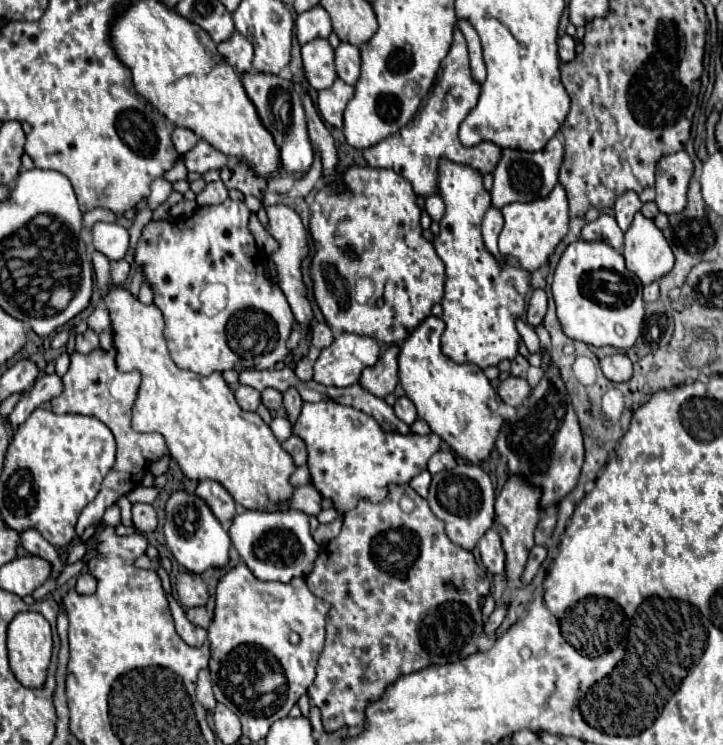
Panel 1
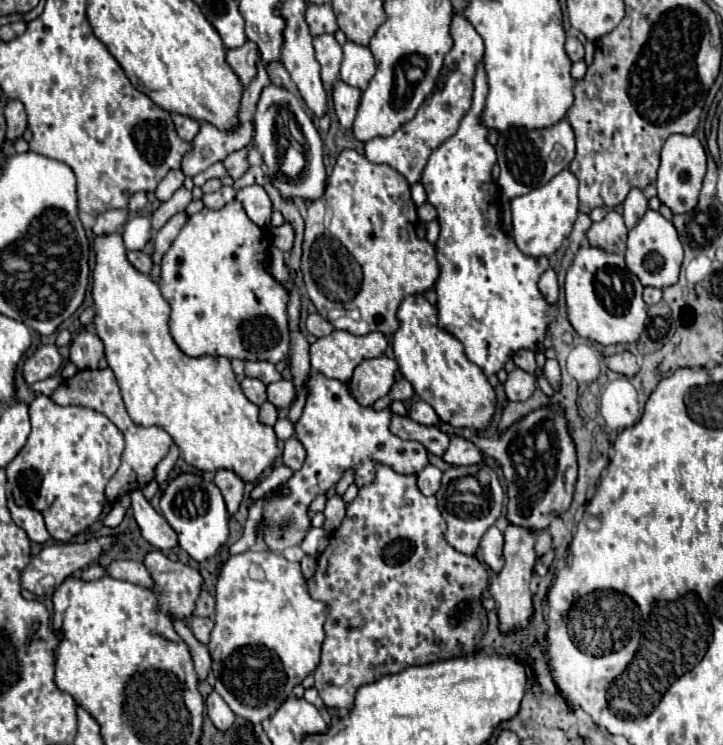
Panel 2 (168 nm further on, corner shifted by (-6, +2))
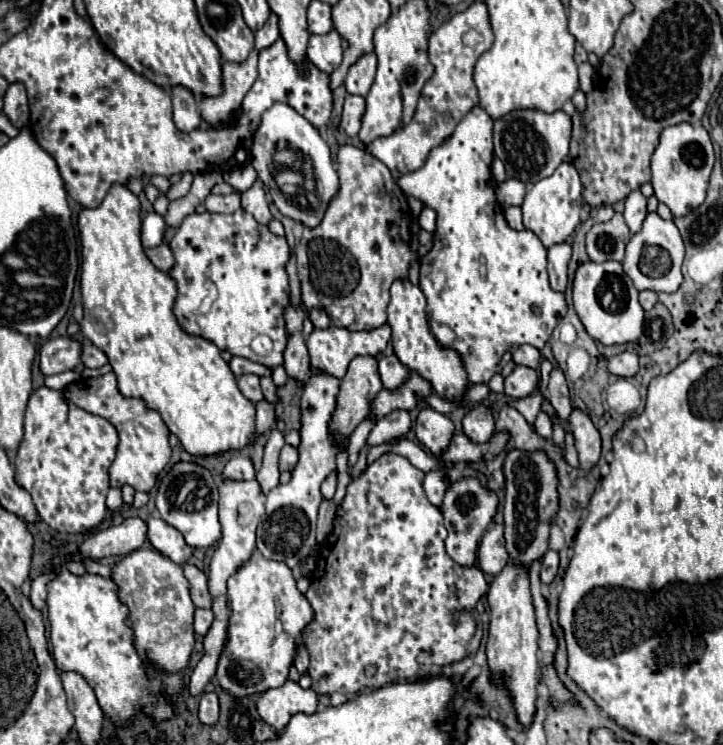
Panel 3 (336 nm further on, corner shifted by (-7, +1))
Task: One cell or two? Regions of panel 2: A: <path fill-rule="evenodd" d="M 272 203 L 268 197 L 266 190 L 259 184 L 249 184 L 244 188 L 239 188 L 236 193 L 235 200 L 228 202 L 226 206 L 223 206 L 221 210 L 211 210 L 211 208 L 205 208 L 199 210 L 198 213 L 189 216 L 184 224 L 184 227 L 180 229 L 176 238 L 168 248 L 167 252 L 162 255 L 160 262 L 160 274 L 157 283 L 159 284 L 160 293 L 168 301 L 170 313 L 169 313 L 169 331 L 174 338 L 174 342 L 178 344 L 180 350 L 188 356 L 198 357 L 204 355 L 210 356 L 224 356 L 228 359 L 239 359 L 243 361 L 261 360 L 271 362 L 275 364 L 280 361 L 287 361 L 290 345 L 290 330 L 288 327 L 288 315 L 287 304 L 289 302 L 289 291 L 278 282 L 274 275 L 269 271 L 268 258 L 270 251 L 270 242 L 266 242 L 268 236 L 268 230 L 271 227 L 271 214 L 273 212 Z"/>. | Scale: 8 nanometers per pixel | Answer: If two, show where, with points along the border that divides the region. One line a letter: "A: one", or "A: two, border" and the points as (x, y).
A: two, border (235, 198), (245, 213), (267, 232)

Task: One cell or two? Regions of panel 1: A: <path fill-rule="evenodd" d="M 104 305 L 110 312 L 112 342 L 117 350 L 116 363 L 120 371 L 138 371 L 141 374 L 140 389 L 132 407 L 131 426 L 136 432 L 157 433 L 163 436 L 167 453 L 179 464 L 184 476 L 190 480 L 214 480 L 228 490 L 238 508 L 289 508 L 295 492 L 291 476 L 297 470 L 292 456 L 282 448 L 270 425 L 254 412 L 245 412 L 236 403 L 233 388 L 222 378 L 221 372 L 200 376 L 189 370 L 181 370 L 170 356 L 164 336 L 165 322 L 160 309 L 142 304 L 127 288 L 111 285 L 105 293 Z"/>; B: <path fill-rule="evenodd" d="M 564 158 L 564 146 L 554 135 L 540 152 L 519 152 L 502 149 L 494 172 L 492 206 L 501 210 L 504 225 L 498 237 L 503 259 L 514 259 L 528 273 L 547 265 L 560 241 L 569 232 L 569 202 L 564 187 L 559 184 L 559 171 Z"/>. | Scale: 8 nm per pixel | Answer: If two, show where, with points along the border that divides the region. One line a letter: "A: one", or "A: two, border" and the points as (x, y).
A: one
B: two, border (558, 182), (546, 196), (540, 199), (526, 202), (514, 201), (500, 209)

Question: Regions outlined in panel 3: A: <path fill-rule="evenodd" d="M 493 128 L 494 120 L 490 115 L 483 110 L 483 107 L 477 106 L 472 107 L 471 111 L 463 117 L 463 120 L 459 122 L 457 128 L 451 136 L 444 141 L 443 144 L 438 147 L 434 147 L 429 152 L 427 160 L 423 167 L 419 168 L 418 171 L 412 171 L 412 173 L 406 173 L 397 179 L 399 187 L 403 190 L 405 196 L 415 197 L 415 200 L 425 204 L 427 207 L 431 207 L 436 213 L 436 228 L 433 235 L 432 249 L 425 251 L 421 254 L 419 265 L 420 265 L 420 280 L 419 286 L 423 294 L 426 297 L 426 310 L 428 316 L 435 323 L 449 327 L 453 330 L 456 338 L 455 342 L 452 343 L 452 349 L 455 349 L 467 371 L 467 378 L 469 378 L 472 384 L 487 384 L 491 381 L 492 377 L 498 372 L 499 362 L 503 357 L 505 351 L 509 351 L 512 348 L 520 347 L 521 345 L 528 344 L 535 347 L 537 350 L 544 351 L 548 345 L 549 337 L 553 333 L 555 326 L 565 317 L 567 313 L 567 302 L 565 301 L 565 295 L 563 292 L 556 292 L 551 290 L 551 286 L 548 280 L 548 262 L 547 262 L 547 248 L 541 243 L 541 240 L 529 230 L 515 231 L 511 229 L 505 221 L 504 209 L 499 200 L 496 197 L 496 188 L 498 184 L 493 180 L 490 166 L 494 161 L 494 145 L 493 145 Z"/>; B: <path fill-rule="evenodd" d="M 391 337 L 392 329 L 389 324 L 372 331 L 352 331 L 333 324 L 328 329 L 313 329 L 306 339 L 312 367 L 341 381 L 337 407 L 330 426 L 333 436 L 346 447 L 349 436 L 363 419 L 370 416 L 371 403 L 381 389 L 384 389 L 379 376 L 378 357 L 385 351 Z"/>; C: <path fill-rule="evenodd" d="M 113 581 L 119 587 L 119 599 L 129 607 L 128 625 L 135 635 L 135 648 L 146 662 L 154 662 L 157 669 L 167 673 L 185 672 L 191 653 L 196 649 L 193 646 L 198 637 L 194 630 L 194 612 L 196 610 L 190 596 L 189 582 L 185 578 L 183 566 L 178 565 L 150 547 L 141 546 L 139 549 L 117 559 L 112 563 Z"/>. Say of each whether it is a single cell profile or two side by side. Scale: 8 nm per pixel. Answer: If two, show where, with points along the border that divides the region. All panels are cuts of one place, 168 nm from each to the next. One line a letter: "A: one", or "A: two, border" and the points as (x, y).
A: one
B: two, border (377, 357), (358, 355), (348, 365), (342, 379)
C: one

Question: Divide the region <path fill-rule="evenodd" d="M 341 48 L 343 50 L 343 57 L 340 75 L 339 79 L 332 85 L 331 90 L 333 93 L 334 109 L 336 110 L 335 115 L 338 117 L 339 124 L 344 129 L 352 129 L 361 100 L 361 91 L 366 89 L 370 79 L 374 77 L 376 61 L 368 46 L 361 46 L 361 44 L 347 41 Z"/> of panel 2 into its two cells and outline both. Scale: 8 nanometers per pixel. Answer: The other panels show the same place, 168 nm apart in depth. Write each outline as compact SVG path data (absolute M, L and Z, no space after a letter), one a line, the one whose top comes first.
M349 41L341 48L343 57L339 80L363 91L376 72L376 61L370 48Z
M339 79L332 85L331 90L335 115L338 117L339 124L344 129L352 129L361 100L361 90Z

